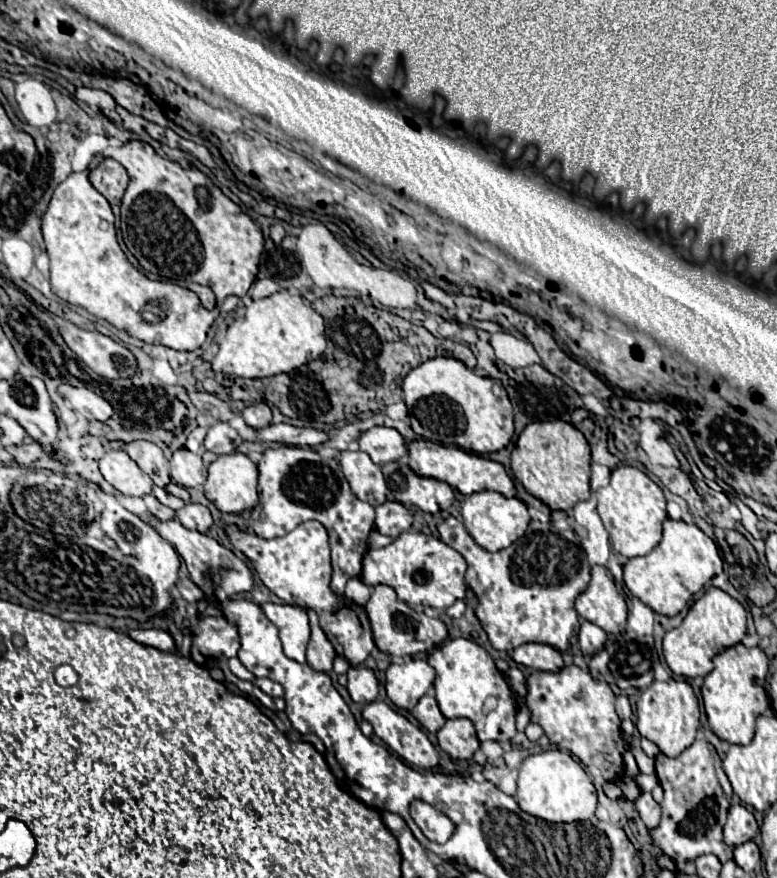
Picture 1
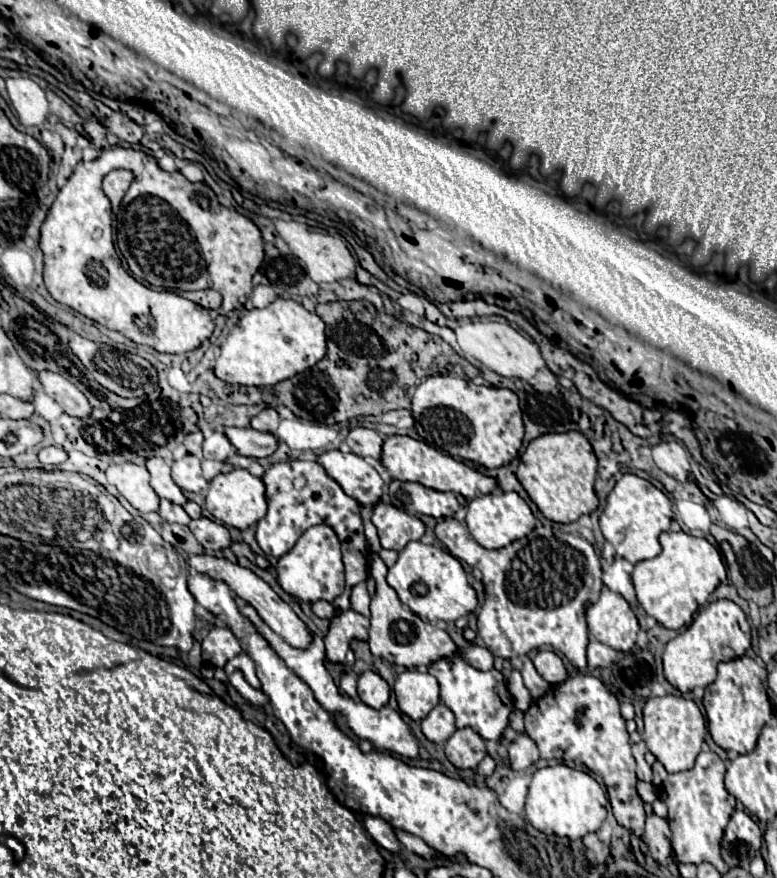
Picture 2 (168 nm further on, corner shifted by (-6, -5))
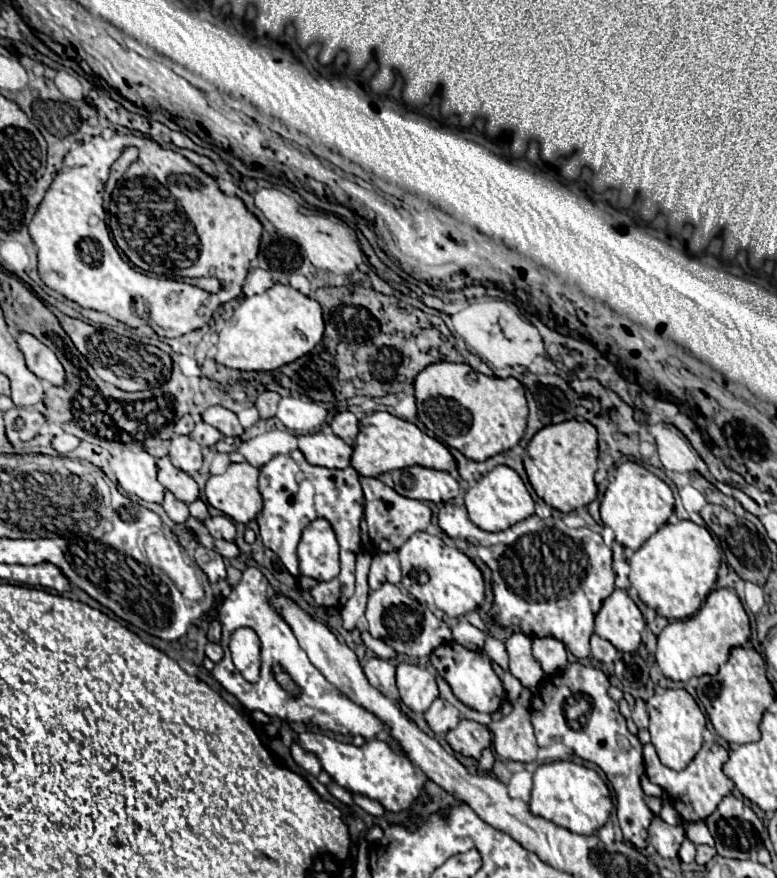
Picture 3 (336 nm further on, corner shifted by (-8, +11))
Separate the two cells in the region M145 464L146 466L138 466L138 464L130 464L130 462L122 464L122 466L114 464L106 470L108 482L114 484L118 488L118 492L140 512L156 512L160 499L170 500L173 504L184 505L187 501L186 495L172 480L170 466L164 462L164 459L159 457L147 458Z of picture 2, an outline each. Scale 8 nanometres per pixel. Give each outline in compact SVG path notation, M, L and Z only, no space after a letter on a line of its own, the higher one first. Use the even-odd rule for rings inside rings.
M159 457L147 458L146 468L149 472L150 484L160 499L170 500L173 504L184 505L186 495L181 488L174 483L170 466Z
M114 464L106 470L108 482L118 488L118 492L140 512L156 512L160 498L150 484L146 466L138 464Z

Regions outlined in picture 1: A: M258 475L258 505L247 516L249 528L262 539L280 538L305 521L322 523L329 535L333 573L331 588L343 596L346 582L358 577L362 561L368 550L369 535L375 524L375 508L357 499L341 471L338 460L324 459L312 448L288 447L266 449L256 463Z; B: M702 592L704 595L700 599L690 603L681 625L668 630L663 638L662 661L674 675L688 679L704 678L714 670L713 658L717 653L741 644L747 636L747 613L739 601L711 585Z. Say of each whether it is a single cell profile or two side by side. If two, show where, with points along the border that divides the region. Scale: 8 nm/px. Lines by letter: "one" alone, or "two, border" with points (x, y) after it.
A: one
B: one

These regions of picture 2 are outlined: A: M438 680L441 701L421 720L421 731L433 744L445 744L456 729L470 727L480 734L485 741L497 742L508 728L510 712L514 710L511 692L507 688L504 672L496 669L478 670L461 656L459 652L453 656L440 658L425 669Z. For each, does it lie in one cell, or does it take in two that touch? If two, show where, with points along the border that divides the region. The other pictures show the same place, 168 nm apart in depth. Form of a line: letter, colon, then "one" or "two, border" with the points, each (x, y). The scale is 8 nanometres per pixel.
A: two, border (440, 701), (453, 713), (454, 723), (457, 728)

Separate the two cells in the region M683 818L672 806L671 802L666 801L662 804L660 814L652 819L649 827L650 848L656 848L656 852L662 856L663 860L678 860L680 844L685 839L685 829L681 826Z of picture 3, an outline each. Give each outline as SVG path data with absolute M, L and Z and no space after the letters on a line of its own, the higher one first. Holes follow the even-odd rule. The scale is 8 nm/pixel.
M669 801L662 804L660 814L657 816L659 816L661 820L664 820L666 824L682 825L683 818L681 818L680 814L678 814L677 810L675 810L674 806L672 806L671 802Z
M659 816L652 819L649 827L650 848L656 848L656 852L662 856L663 860L678 860L680 844L684 841L685 829L681 825L669 825L661 820Z

